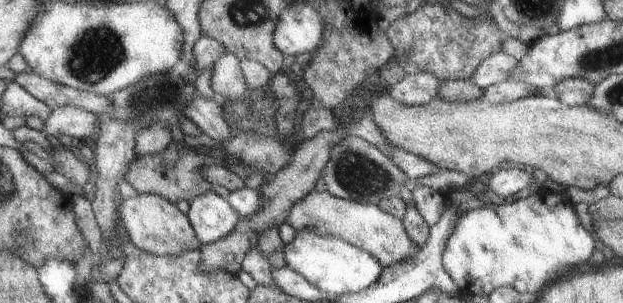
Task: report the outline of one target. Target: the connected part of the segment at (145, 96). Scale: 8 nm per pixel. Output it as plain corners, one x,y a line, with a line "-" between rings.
178,63
172,71
164,71
164,73
156,73
156,75
148,75
146,79
134,83
132,87
126,87
124,91
118,91
116,95
112,95
112,103
114,103
114,113
100,113
100,131
98,135
92,139
92,151
94,151
94,161
98,167
98,183
94,187
94,211
98,215
98,223
100,223
100,231
102,237
106,237
108,241
116,243
116,211
118,211
118,199
116,199
116,191
118,185
128,177
132,163
136,161
136,147
138,147
138,135
142,131
154,129
156,125
162,125
166,129
172,129
174,125
180,125
180,117
188,117
186,109
194,103
194,99
200,97
198,87
190,81
192,69
186,63

